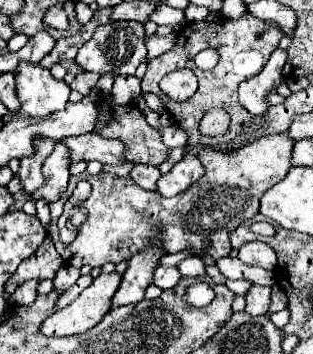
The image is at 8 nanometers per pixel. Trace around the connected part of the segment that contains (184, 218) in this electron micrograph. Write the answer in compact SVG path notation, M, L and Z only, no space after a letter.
M278 133L262 137L254 141L254 145L246 145L230 153L216 149L200 149L198 159L206 169L204 177L198 179L194 187L172 199L166 199L156 191L142 189L130 177L118 179L108 175L106 171L102 171L100 175L88 175L84 171L82 175L70 177L68 197L72 195L78 181L90 181L92 195L79 205L79 208L86 209L88 221L79 228L68 221L67 228L78 231L76 239L68 245L60 241L60 235L50 237L64 261L74 267L102 267L108 261L120 263L122 259L130 259L150 241L158 239L158 229L160 243L168 253L176 253L190 247L198 255L202 245L210 241L212 257L226 257L230 253L230 231L236 229L242 221L254 217L258 213L262 193L286 177L288 169L292 167L292 147L294 139L288 133Z

